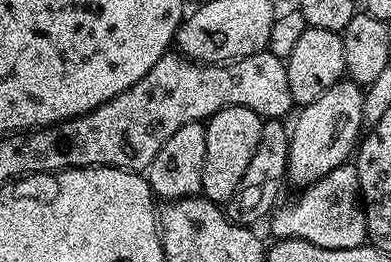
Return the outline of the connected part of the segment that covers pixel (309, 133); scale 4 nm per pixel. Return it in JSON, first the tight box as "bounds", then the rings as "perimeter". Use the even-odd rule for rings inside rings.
{"bounds":[288,80,365,187],"perimeter":[[[351,80],[336,81],[315,103],[300,106],[296,114],[297,122],[292,122],[289,135],[289,176],[288,180],[297,187],[314,185],[331,170],[346,164],[354,156],[363,133],[363,101],[365,95],[362,86]]]}

